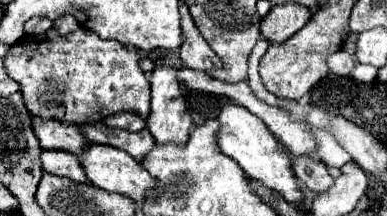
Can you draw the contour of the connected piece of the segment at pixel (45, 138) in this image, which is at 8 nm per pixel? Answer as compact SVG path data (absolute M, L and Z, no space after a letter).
M32 119L32 125L44 151L70 151L74 155L82 155L82 151L90 147L90 141L74 125L42 119Z

